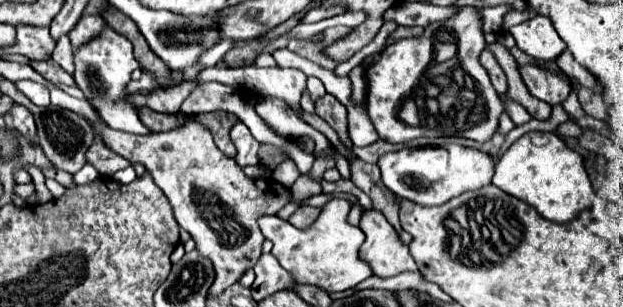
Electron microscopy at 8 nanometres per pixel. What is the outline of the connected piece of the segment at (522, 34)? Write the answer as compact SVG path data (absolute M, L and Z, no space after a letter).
M547 16L531 18L509 28L509 32L515 38L517 48L537 60L555 60L565 50L565 42L557 36Z

